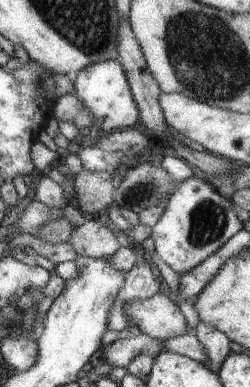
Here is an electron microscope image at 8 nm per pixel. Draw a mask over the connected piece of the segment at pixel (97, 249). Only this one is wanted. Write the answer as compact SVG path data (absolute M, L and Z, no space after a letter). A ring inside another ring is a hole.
M99 218L88 219L83 225L75 227L68 239L68 243L78 253L79 256L88 256L90 258L110 257L120 249L120 243L116 235L108 227L104 226Z

